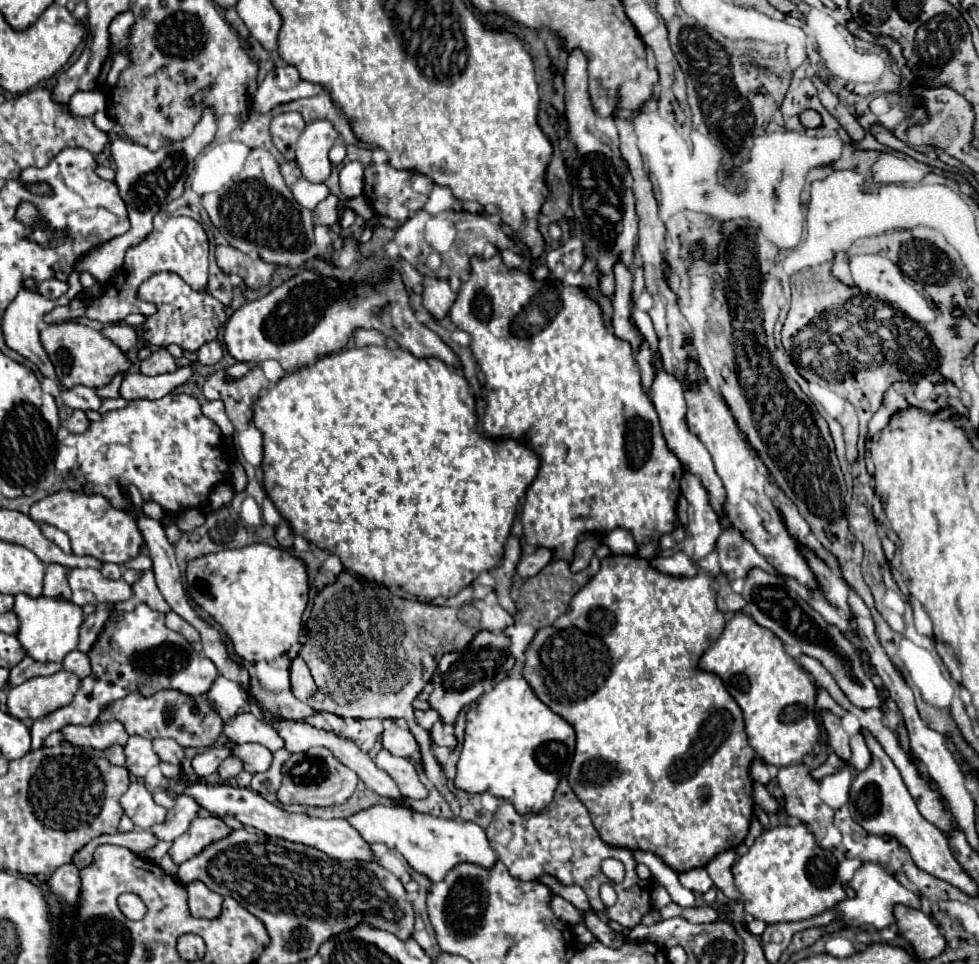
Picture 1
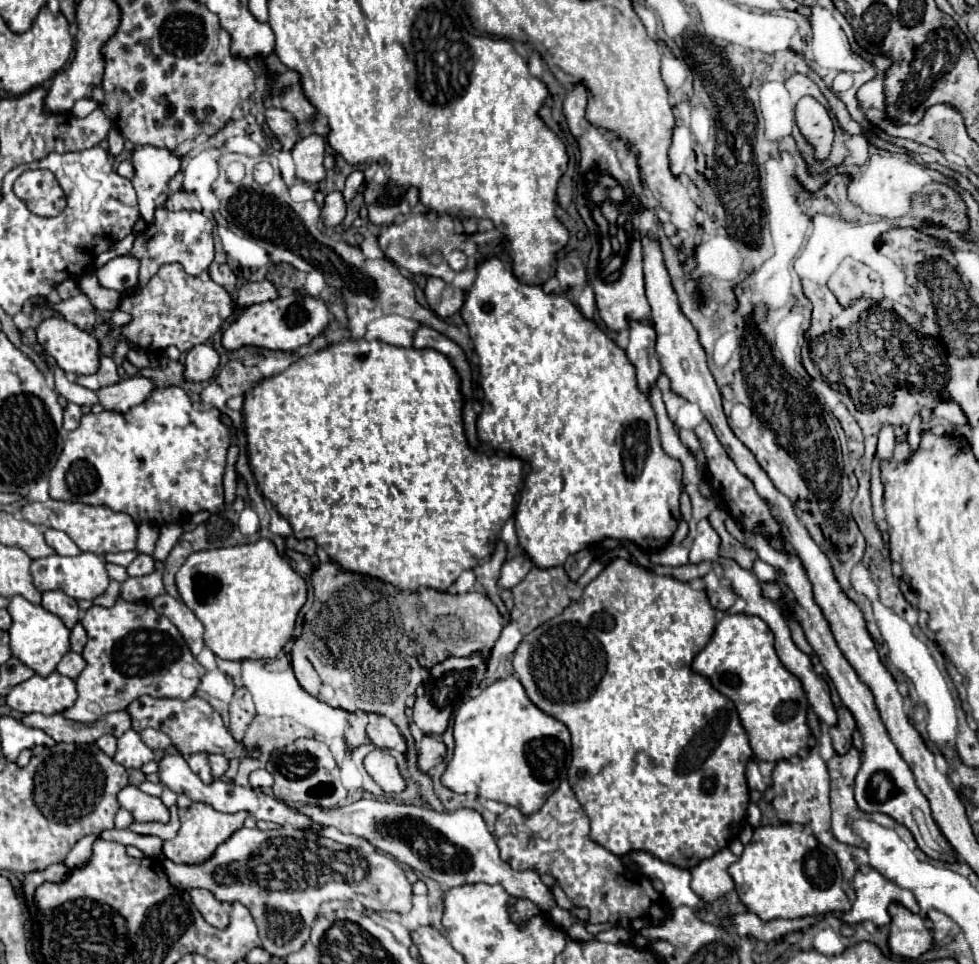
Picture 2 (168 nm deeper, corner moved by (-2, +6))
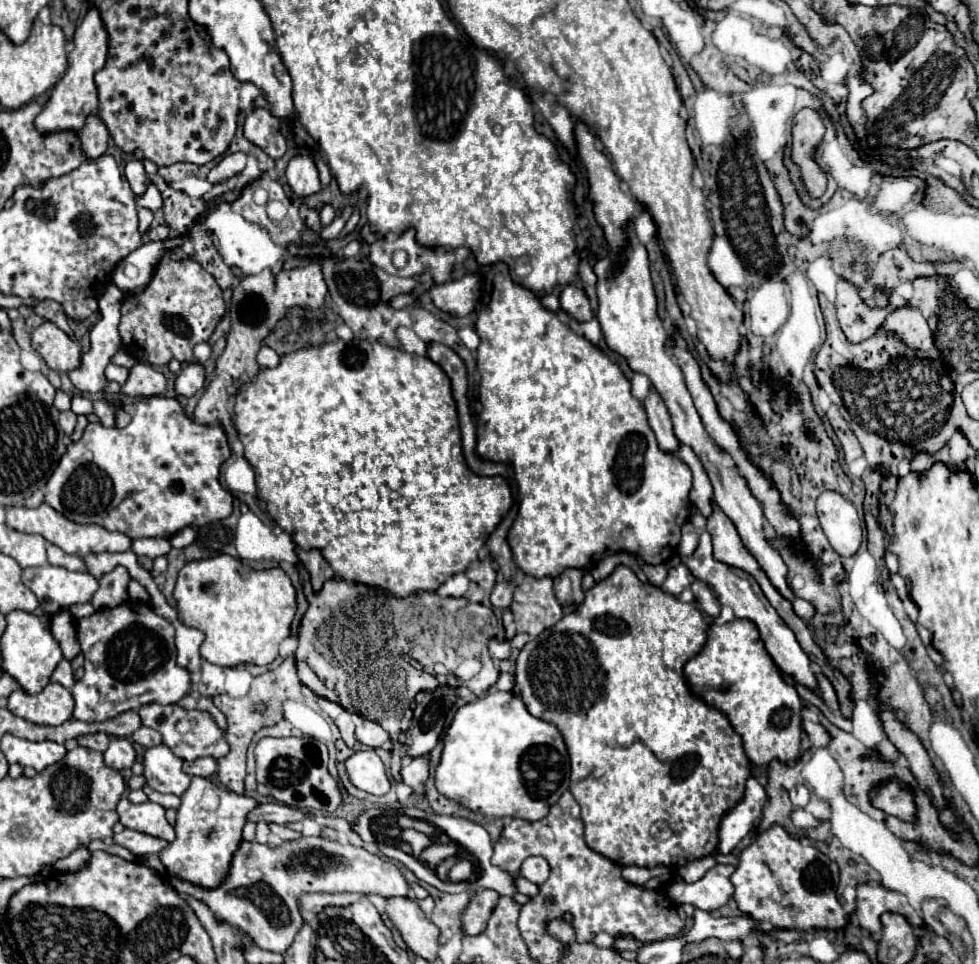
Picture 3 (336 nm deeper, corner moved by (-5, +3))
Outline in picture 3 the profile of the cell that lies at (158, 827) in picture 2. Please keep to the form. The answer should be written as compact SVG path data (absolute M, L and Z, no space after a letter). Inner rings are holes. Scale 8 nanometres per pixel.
M124 830L120 834L114 834L114 842L126 846L132 854L136 856L146 856L146 854L158 854L162 848L168 846L166 840L150 836L150 834L142 834L136 830Z

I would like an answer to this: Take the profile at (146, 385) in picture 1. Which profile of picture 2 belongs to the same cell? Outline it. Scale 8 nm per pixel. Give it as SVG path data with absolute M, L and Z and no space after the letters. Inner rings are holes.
M129 377L129 379L123 379L121 383L101 387L97 391L97 397L105 411L125 413L133 405L143 403L149 397L153 387L155 387L153 381L147 377Z

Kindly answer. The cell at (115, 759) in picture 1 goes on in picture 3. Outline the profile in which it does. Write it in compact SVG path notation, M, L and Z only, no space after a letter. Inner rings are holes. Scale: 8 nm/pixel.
M98 732L98 734L90 734L90 736L80 736L78 738L78 744L80 746L86 746L86 748L92 748L92 750L98 750L98 752L106 752L108 740L110 740L108 734Z

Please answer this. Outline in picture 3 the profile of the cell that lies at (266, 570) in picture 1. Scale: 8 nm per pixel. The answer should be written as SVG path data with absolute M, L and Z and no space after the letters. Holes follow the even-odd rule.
M230 554L188 562L178 574L174 598L178 602L176 608L180 612L180 620L188 626L200 628L206 634L200 646L202 658L218 666L238 666L246 662L266 666L274 662L278 658L280 642L290 636L290 626L296 614L296 590L290 576L282 568L250 570Z

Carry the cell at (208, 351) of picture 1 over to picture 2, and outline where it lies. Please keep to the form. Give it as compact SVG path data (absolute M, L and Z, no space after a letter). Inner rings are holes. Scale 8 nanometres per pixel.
M197 345L193 347L185 357L185 371L183 377L193 383L203 383L213 377L215 369L219 365L219 355L211 345Z

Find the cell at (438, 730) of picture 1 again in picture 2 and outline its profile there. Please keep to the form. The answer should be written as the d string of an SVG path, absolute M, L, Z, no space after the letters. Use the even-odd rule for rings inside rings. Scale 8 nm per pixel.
M425 737L425 743L417 747L417 769L427 773L431 767L435 767L445 757L445 745L437 737Z

